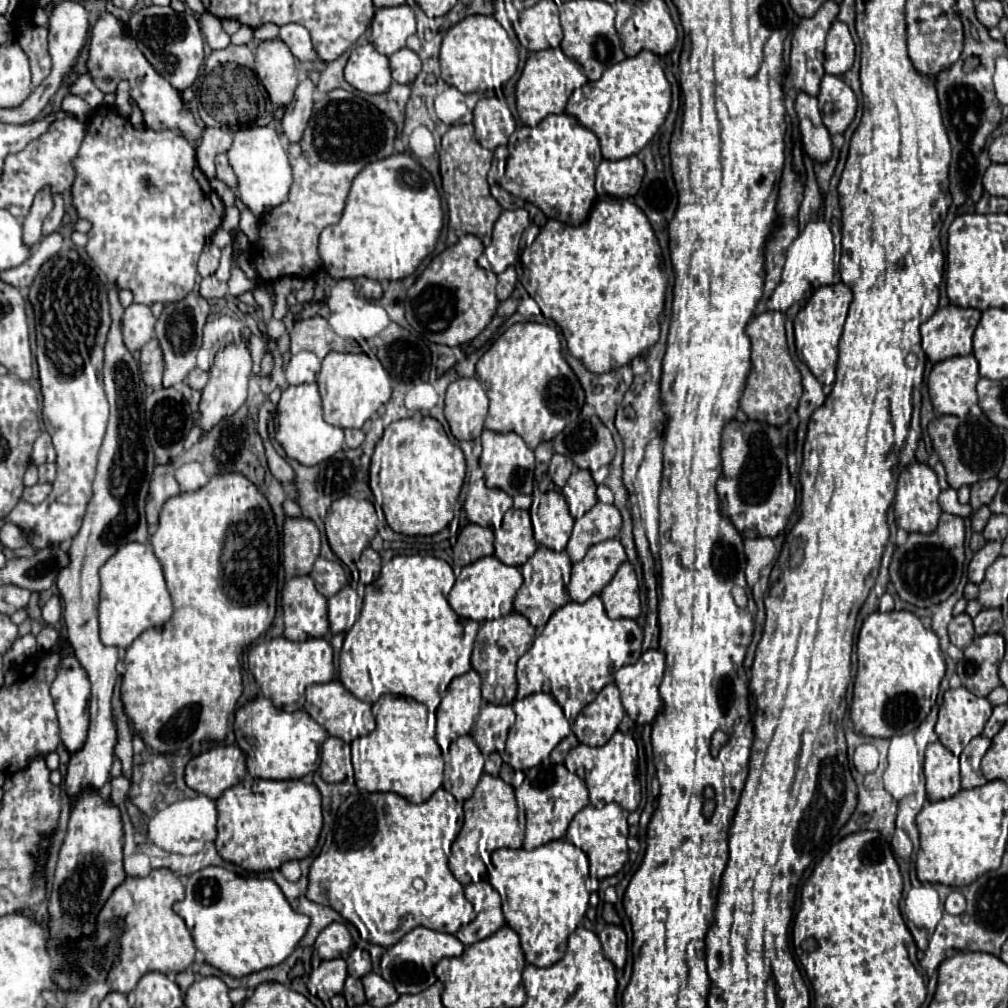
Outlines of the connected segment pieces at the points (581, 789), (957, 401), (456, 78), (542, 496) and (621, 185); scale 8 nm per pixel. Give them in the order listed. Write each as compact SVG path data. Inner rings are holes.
M544 762L526 772L522 785L515 789L518 804L525 809L526 828L524 848L534 850L546 842L558 840L566 834L570 820L588 806L588 788L586 784L572 772L566 770L564 764Z
M972 354L954 356L934 364L928 378L928 388L936 414L952 414L958 418L968 416L970 408L978 402L978 380L978 360Z
M466 16L462 22L454 24L444 36L440 50L440 68L444 82L464 94L484 94L492 90L497 98L503 99L504 82L508 82L518 68L517 43L508 38L506 30L492 16Z
M558 490L540 493L533 499L529 512L536 542L562 552L574 526L564 496Z
M628 156L624 160L602 160L602 164L596 170L596 192L598 196L616 196L616 198L632 198L644 178L644 164L636 156Z

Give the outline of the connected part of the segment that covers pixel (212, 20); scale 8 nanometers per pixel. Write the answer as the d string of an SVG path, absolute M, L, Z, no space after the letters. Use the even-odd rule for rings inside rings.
M208 12L202 14L202 32L204 32L212 50L222 50L230 44L230 36L222 30L220 20Z

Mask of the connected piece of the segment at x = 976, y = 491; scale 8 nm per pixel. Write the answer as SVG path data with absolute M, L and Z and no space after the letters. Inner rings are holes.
M990 478L990 480L984 480L984 482L976 482L976 486L972 486L972 494L970 494L972 512L976 512L980 506L992 502L992 498L996 496L998 484L1000 484L998 478Z

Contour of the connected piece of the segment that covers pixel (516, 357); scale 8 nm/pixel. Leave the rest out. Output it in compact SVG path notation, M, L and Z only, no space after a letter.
M520 322L510 326L492 346L490 350L478 360L476 364L476 378L482 382L486 388L486 394L490 398L490 410L484 428L498 432L498 434L508 434L516 432L522 436L528 448L536 448L540 442L550 442L564 426L570 422L570 416L578 416L582 406L584 406L584 390L568 366L568 362L562 356L562 344L556 328L548 324L538 324L538 322Z

